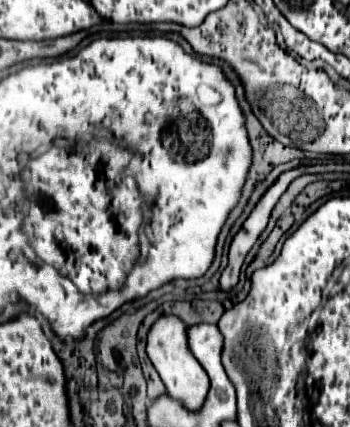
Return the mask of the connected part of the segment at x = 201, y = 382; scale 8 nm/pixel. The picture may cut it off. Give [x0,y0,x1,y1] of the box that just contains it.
[146,314,208,410]

